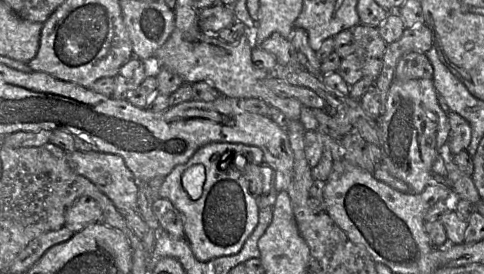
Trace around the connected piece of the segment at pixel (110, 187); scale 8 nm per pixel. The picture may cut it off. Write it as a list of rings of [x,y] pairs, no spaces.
[[[76,149],[67,152],[66,158],[70,167],[94,183],[121,213],[138,211],[140,183],[121,156]]]

